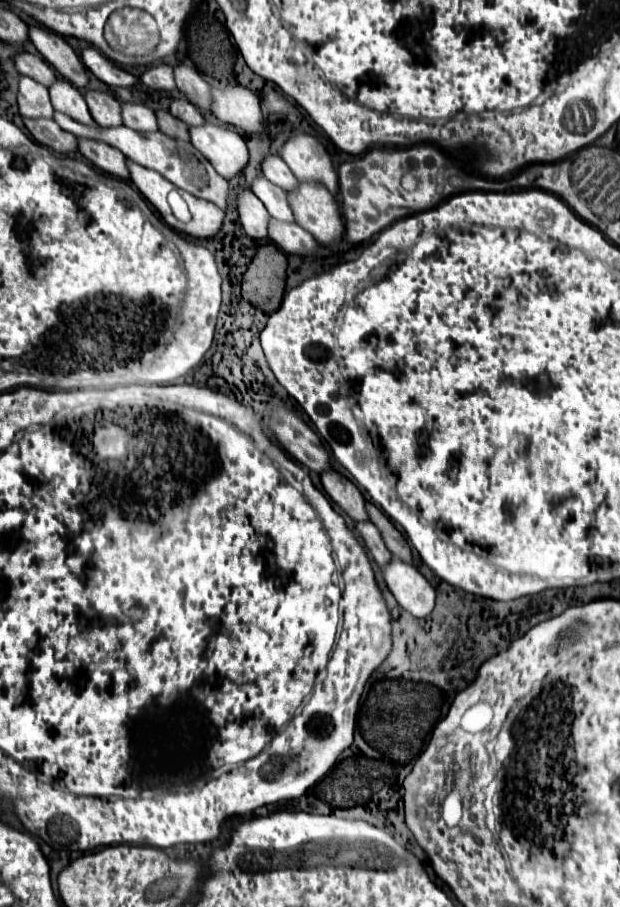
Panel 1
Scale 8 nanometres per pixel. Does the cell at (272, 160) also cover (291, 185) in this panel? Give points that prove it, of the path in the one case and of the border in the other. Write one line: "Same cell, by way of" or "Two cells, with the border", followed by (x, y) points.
Same cell, by way of (284, 179)

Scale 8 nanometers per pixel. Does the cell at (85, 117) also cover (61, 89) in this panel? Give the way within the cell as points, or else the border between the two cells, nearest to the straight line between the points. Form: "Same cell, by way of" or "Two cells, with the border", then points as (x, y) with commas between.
Same cell, by way of (74, 109)

